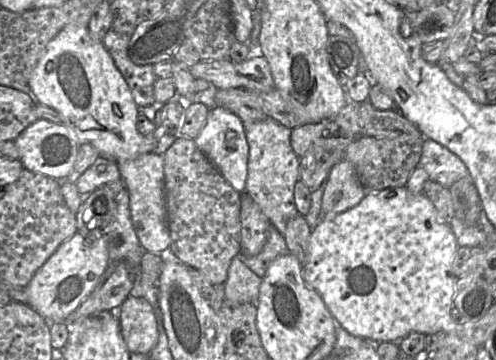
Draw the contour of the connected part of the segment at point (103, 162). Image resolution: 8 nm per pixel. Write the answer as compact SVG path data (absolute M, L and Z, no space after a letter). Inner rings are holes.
M100 156L78 178L75 184L79 193L83 197L108 183L112 183L120 179L121 175L117 162L104 156Z

